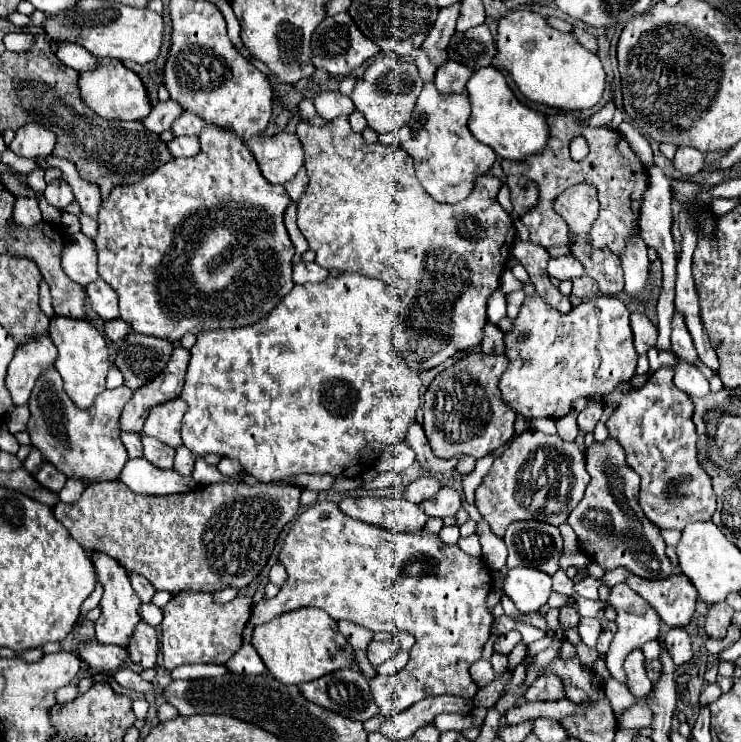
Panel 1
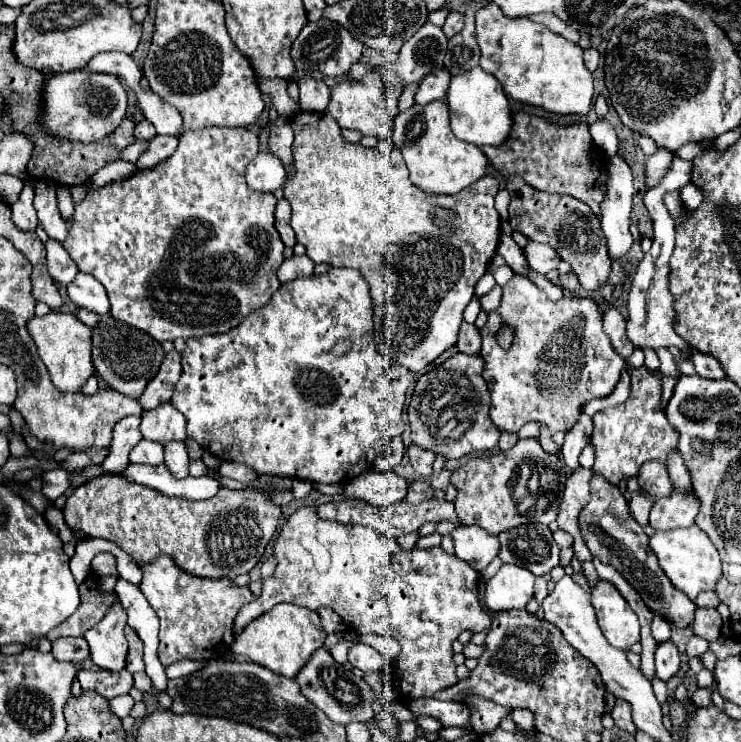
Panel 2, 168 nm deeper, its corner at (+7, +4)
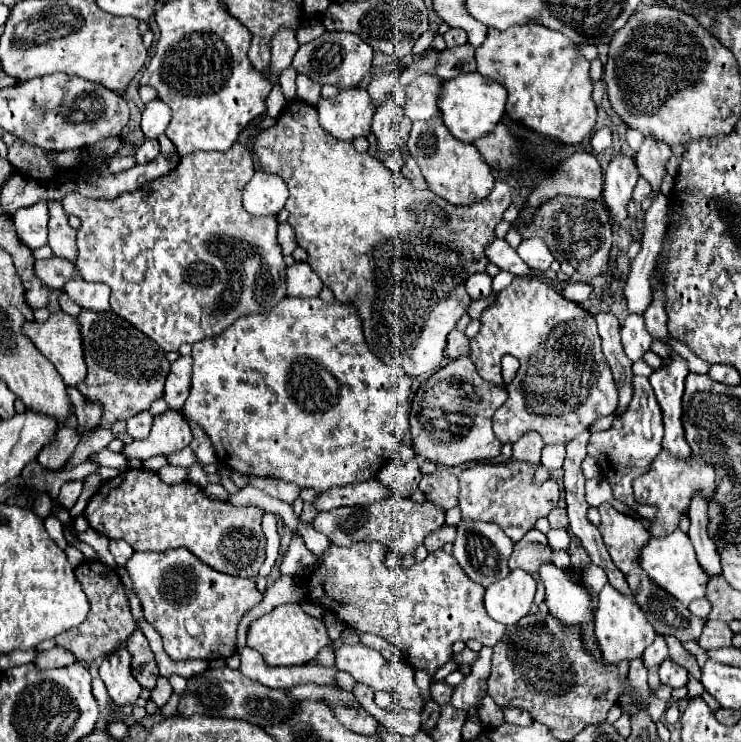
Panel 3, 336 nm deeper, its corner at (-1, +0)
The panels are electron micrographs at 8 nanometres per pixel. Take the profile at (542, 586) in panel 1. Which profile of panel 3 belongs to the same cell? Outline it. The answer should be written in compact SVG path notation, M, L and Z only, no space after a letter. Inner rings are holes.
M511 570L507 578L491 584L485 590L487 614L509 626L529 614L535 598L535 580L525 570Z

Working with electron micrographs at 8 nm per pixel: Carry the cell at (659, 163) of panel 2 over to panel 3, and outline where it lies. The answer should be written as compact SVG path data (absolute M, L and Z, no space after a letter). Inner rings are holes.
M641 178L639 182L637 182L637 186L635 186L635 192L633 192L633 200L637 202L637 204L641 204L641 202L645 202L647 198L649 198L649 194L651 194L651 184L645 180L645 178Z

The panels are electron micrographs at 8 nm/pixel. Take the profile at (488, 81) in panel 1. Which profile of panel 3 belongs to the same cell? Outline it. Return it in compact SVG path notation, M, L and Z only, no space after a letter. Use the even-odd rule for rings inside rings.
M479 72L463 74L459 78L443 82L443 90L439 98L439 110L443 114L445 126L457 140L469 144L475 142L475 138L483 138L483 134L489 134L493 126L501 122L501 118L505 116L505 104L507 104L505 86L483 78Z

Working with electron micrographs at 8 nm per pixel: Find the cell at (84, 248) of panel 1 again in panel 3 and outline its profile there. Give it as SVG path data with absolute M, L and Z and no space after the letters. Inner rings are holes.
M51 256L49 260L35 262L35 274L49 288L63 288L67 284L67 280L73 280L77 276L77 268L73 262L67 262L65 258Z

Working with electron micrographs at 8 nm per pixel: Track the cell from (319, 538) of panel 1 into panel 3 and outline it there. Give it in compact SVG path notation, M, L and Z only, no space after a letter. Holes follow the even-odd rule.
M359 542L359 544L355 544L355 546L335 546L335 544L329 544L329 548L327 548L323 554L317 556L317 566L315 566L315 570L311 572L311 576L305 578L305 594L301 596L299 602L313 602L313 604L317 604L317 606L321 606L321 608L325 608L325 610L335 612L345 624L353 626L359 634L369 632L369 634L377 634L377 636L385 638L387 642L391 642L391 644L403 654L403 660L405 660L409 666L413 666L415 670L425 670L431 678L435 676L435 672L437 672L443 664L447 664L447 662L453 658L453 644L455 644L457 640L463 640L463 642L465 642L465 640L477 640L477 642L481 642L483 646L495 646L495 644L503 638L505 626L499 624L499 622L495 622L495 620L487 614L487 610L485 610L485 606L483 606L483 590L485 590L485 588L479 586L479 584L475 584L475 582L471 582L471 578L465 578L463 570L459 570L459 564L455 562L455 558L451 558L451 554L443 552L443 549L437 550L429 553L423 562L417 562L413 564L411 568L397 570L397 572L391 570L391 568L385 564L385 560L387 560L387 546L383 546L381 542Z

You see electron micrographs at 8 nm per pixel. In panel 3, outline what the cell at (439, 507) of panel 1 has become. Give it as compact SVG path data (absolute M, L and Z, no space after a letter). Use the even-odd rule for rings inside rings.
M391 460L379 474L377 478L381 482L385 482L391 490L395 490L393 494L399 498L411 498L413 492L417 490L423 474L419 470L417 460L409 460L409 462L401 462L401 460Z

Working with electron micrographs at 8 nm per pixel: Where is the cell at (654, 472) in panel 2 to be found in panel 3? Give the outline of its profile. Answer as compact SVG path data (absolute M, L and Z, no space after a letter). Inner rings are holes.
M661 452L653 464L651 464L651 470L639 478L633 480L633 490L635 490L635 502L637 504L651 504L651 506L657 506L659 512L657 512L657 518L653 520L653 526L651 526L651 536L665 536L669 534L671 530L677 528L679 524L679 516L681 514L687 514L689 510L689 500L695 492L703 492L703 496L709 500L709 510L707 510L707 516L709 516L709 536L715 538L715 532L721 530L721 524L723 524L723 518L719 516L719 506L715 504L713 500L713 492L715 492L715 470L705 464L703 460L699 462L697 458L689 458L687 462L683 460L677 460L675 456L671 456L669 452Z

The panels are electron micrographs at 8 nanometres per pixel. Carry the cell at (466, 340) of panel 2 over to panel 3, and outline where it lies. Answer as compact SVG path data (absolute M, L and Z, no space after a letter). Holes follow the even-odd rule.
M453 330L447 338L447 356L451 360L457 360L461 356L469 356L469 338L459 332L459 330Z

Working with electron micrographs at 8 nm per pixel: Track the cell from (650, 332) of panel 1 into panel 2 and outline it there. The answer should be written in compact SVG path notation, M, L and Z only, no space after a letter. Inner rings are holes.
M609 308L603 312L603 330L609 336L613 350L627 362L635 348L631 348L631 342L627 342L625 316L617 308Z

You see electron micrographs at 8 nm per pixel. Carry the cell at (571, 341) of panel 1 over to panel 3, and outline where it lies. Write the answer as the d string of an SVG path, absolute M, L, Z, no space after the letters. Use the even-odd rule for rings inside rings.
M515 278L505 290L499 292L497 302L481 314L481 332L471 338L471 360L483 380L501 386L501 356L513 354L521 366L511 384L505 384L509 400L493 414L493 432L505 442L517 442L529 430L537 430L545 444L567 444L571 438L587 430L599 416L617 410L619 388L613 380L611 368L601 352L601 338L595 318L589 310L575 302L565 300L555 288L539 278Z

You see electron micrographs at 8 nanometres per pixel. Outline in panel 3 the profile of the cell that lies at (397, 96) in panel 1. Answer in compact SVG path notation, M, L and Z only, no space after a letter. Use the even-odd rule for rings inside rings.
M367 88L343 90L337 100L317 104L321 126L335 138L353 140L371 134L375 102Z

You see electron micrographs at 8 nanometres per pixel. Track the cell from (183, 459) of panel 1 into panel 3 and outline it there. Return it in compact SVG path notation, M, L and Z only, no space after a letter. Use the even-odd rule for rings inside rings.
M129 468L117 478L107 480L89 500L83 516L93 530L107 536L109 540L125 540L135 552L161 552L169 548L187 548L203 564L213 570L231 574L231 576L257 576L265 560L265 534L261 530L263 510L257 506L235 506L231 502L217 502L203 494L201 486L191 482L165 484L157 473L145 468Z

